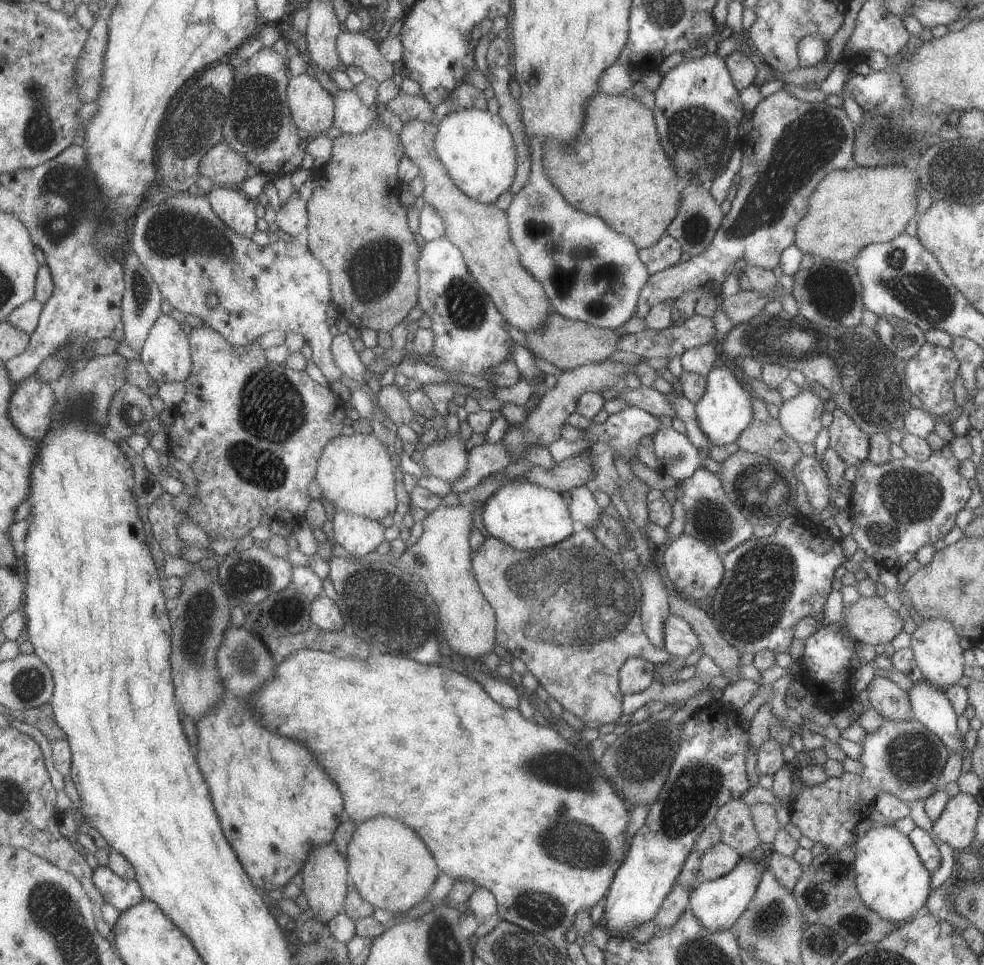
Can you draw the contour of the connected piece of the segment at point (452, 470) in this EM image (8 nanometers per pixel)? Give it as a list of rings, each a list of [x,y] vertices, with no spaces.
[[[458,431],[449,439],[442,435],[431,444],[422,447],[421,465],[428,468],[428,476],[442,478],[452,486],[463,476],[469,466],[467,442],[457,436]]]

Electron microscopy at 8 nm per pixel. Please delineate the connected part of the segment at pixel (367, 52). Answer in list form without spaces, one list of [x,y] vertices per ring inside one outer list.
[[[345,29],[338,36],[338,49],[343,63],[361,67],[368,77],[379,83],[395,76],[393,63],[383,56],[379,43],[373,42],[365,33]]]

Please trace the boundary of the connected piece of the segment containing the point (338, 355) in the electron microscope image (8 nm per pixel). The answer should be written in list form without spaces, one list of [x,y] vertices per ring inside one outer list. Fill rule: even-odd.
[[[340,333],[333,337],[331,342],[331,354],[335,364],[342,368],[344,374],[359,383],[367,383],[365,380],[365,364],[359,358],[359,352],[353,346],[353,340],[346,333]]]

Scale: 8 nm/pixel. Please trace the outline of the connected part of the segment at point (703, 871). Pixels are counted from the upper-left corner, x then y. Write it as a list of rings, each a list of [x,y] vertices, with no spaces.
[[[719,841],[700,856],[697,872],[699,879],[708,881],[719,878],[727,874],[739,859],[740,856],[730,846]]]

